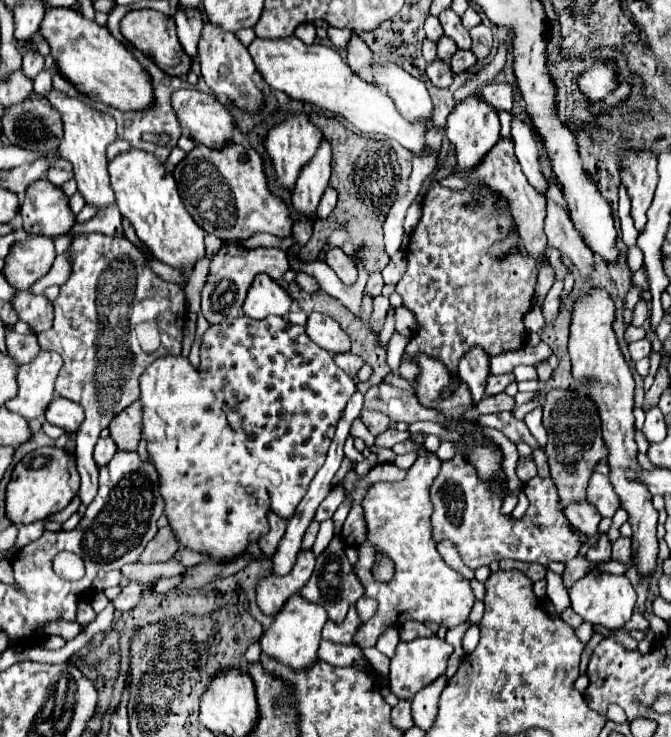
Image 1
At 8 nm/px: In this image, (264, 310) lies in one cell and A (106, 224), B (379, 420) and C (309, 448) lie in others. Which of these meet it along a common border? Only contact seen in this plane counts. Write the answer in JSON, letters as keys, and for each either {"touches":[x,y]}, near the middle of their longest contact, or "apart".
{"A":"apart","B":"apart","C":{"touches":[264,318]}}

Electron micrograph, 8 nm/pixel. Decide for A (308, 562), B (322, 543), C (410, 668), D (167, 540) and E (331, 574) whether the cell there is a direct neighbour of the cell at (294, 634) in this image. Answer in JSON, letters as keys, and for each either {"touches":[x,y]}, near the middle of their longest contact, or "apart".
{"A":{"touches":[283,605]},"B":"apart","C":"apart","D":"apart","E":{"touches":[315,603]}}

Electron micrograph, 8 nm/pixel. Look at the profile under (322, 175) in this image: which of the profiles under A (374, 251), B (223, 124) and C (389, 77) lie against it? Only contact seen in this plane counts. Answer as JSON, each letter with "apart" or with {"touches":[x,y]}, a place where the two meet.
{"A":{"touches":[331,157]},"B":"apart","C":"apart"}

